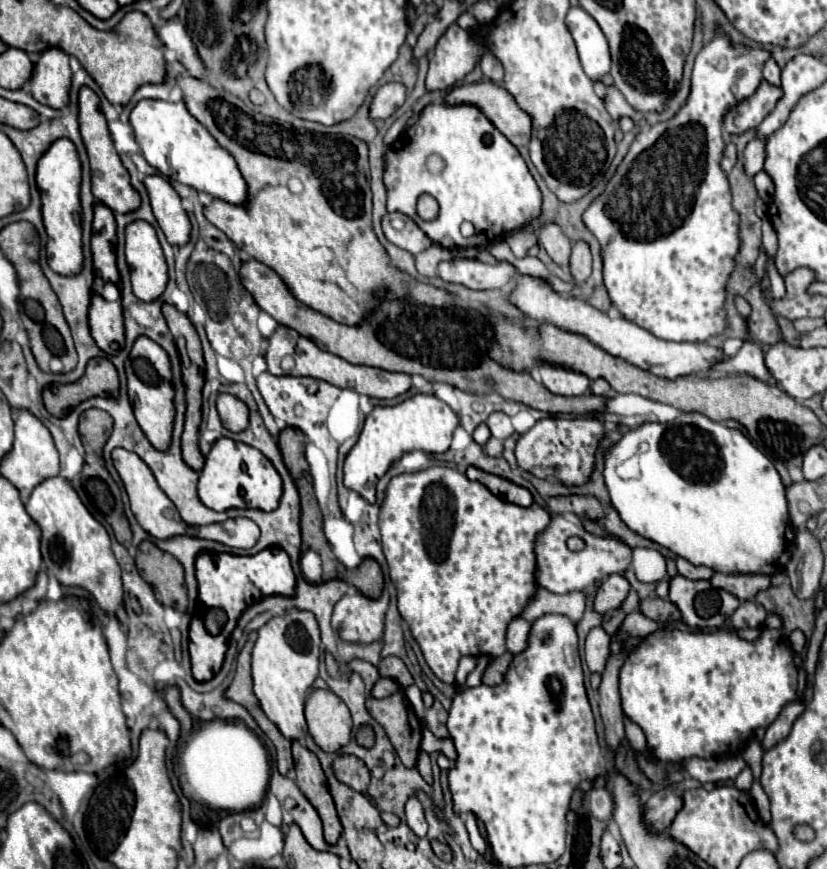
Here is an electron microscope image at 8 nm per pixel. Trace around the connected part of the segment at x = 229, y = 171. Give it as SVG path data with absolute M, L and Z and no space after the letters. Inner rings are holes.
M144 99L140 101L132 113L130 113L130 125L134 127L134 133L136 133L136 141L142 149L142 155L144 159L154 167L158 169L160 175L166 175L168 177L168 163L170 163L170 177L178 183L184 183L184 185L190 185L194 187L196 191L202 191L202 193L208 193L212 195L214 199L222 199L226 203L232 203L232 205L244 205L248 201L248 185L234 161L234 157L230 157L230 153L226 153L226 149L222 149L218 145L218 141L214 141L214 137L210 137L208 129L200 123L200 121L194 121L194 117L190 117L190 111L186 109L184 103L168 103L168 101L152 101L152 99ZM162 157L168 159L168 163L162 163Z

